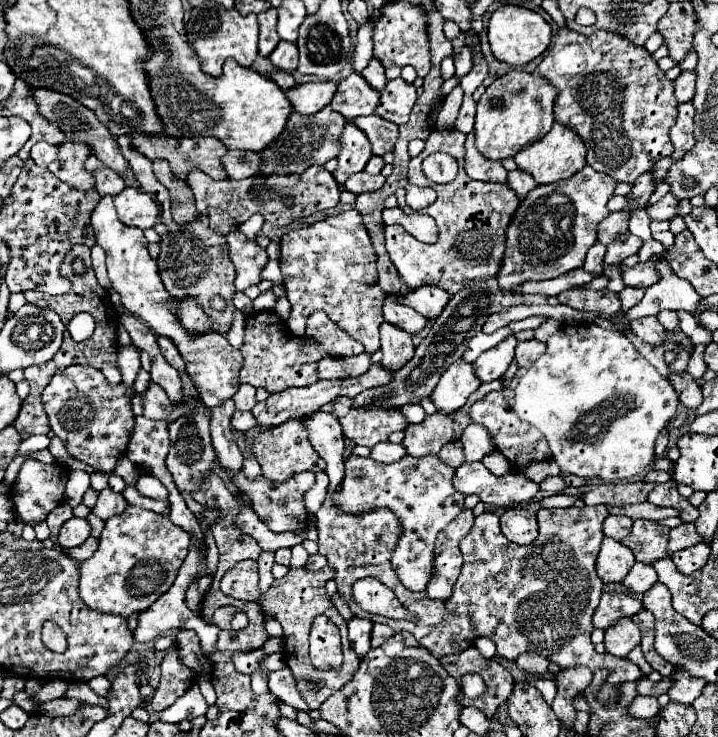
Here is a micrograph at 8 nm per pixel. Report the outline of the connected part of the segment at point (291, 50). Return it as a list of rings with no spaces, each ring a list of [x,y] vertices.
[[[280,41],[276,45],[276,49],[270,53],[268,57],[272,61],[272,65],[280,71],[286,71],[286,73],[292,73],[298,65],[298,49],[294,43],[284,43]]]

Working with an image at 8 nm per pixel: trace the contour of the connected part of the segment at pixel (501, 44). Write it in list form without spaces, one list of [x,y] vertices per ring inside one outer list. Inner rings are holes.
[[[500,5],[490,17],[488,41],[498,61],[504,61],[510,65],[524,65],[548,49],[552,41],[552,29],[536,11],[530,11],[518,5]]]

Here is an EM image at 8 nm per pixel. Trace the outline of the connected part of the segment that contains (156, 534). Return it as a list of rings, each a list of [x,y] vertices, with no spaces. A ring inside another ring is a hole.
[[[128,507],[122,515],[106,521],[98,549],[78,565],[80,599],[94,611],[116,613],[124,619],[132,613],[142,613],[172,587],[188,545],[190,535],[176,527],[168,515]]]

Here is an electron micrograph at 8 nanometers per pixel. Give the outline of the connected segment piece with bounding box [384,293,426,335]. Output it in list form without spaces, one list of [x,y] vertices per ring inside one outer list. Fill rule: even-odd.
[[[388,295],[384,301],[384,319],[408,333],[418,333],[424,329],[426,319],[422,319],[420,313],[416,313],[412,307],[400,303],[400,295]]]

